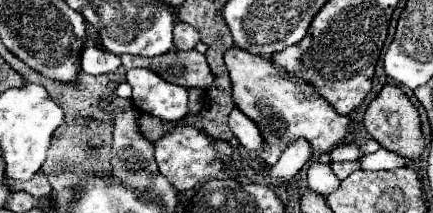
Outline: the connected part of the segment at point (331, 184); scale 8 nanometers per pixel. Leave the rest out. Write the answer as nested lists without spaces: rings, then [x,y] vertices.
[[[312,162],[308,168],[308,186],[310,186],[310,190],[326,196],[326,194],[332,194],[340,186],[340,180],[332,172],[330,164]]]

